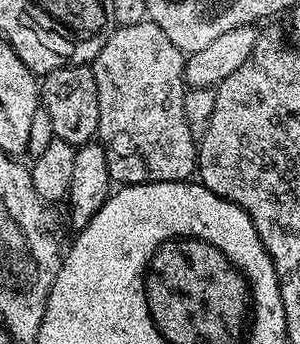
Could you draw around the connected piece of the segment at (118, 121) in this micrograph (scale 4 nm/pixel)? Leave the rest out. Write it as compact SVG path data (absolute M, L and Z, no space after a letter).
M148 20L130 26L117 26L113 35L103 44L103 48L97 53L97 57L91 63L91 69L95 76L95 88L99 92L99 124L97 125L97 138L107 152L107 172L114 183L121 186L138 186L148 182L183 182L194 177L199 161L199 146L195 141L195 135L189 130L187 124L187 112L185 111L185 60L186 55L175 44L163 28L159 28Z

